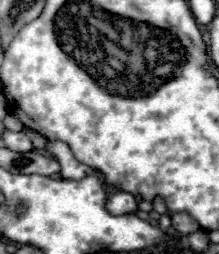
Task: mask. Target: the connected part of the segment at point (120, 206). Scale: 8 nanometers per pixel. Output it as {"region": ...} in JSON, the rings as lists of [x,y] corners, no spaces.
{"region":[[[114,192],[114,194],[108,198],[106,208],[108,208],[110,214],[116,214],[116,216],[138,212],[138,206],[136,206],[134,196],[128,194],[128,192]]]}

